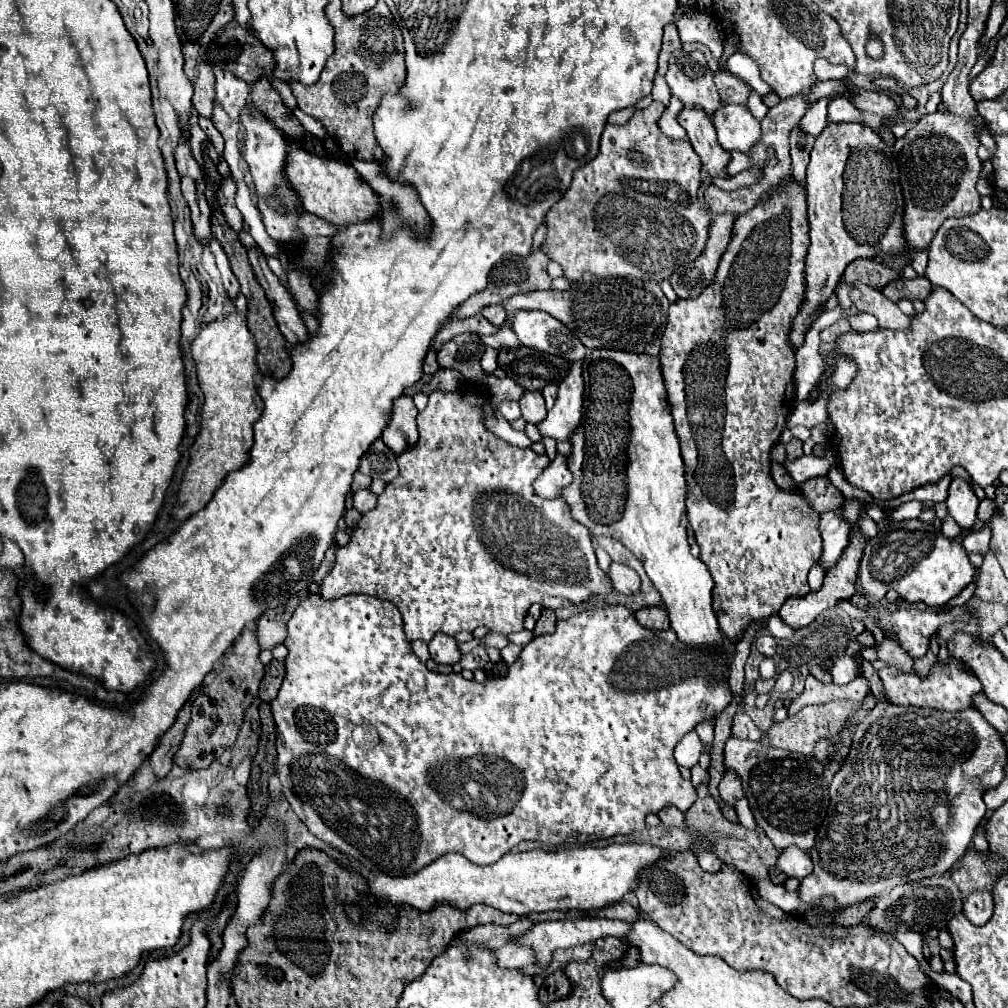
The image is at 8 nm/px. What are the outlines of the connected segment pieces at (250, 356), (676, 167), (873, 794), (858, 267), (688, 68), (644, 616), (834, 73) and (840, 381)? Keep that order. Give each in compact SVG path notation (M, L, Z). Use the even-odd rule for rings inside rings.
M233 312L205 324L191 344L191 354L197 364L197 376L205 402L201 406L201 432L189 450L191 464L185 470L177 494L177 506L171 512L177 520L187 520L195 512L203 510L205 504L213 498L215 490L221 486L223 478L229 472L249 464L253 424L263 412L263 400L255 384L257 346L245 324L245 314Z
M653 102L649 108L637 110L627 124L607 124L601 136L599 154L573 174L573 182L565 196L547 212L547 238L543 250L551 260L563 266L569 280L581 280L585 272L591 272L599 278L623 276L661 282L679 266L697 260L705 250L711 216L697 198L701 160L689 140L669 140L659 132L657 120L661 114L663 104Z
M877 702L877 706L857 724L855 734L853 734L853 748L845 760L845 766L833 776L833 782L829 786L829 812L817 832L815 846L809 850L809 856L813 860L813 874L801 880L801 886L797 890L799 900L803 900L809 906L819 904L821 898L831 896L835 898L837 906L849 908L853 904L865 902L865 900L875 900L883 892L889 892L897 884L907 884L909 880L921 880L927 876L941 876L951 866L969 850L973 834L977 826L985 818L985 802L981 798L981 774L991 774L991 776L1005 776L1005 764L1007 764L1007 746L1005 740L999 732L993 730L993 726L987 724L987 720L977 712L975 708L963 710L963 712L941 712L941 710L929 710L929 708L913 708L913 706L893 706L889 702Z
M859 258L855 262L851 262L843 274L843 282L845 284L853 284L853 282L863 282L875 290L881 290L889 280L895 280L899 278L899 272L887 268L885 264L881 264L881 260L877 258L871 258L871 260L865 260L865 258Z
M699 50L673 52L665 80L671 94L677 96L685 106L703 106L703 110L713 116L721 104L713 84L713 72L707 68L707 60Z
M645 606L645 608L641 608L641 610L635 612L635 618L645 628L653 628L653 630L667 630L669 628L667 612L661 606Z
M821 58L815 62L813 70L815 70L817 80L845 80L849 74L849 70L845 66L831 66L829 62L825 62Z
M839 354L837 356L837 360L833 360L833 364L835 364L835 368L831 368L833 372L831 372L831 376L829 376L829 388L835 388L835 390L839 390L839 388L847 388L851 382L853 382L853 378L857 376L857 364L853 364L853 360L845 360L845 356L843 354Z

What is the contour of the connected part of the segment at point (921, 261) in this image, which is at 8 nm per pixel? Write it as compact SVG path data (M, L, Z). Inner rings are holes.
M913 252L911 256L911 266L919 276L925 276L925 266L927 266L927 252Z

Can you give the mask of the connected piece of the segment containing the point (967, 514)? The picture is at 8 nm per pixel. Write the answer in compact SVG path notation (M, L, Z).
M957 478L951 482L949 486L949 498L947 498L947 508L949 508L949 516L961 526L961 528L973 528L975 520L977 520L977 506L979 500L975 496L975 492L971 490L971 486Z

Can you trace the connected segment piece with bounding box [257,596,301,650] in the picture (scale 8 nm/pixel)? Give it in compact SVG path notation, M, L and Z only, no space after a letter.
M291 596L289 606L281 606L281 608L275 608L273 612L265 612L265 616L257 620L257 636L263 650L273 650L277 644L285 642L287 622L299 602L301 602L301 596Z

